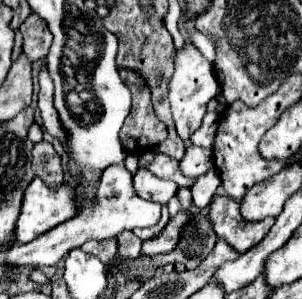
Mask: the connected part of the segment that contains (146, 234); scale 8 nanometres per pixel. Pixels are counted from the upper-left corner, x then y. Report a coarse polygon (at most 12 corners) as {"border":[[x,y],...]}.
{"border":[[163,222],[151,228],[133,230],[135,236],[145,242],[159,236],[165,224]]}

